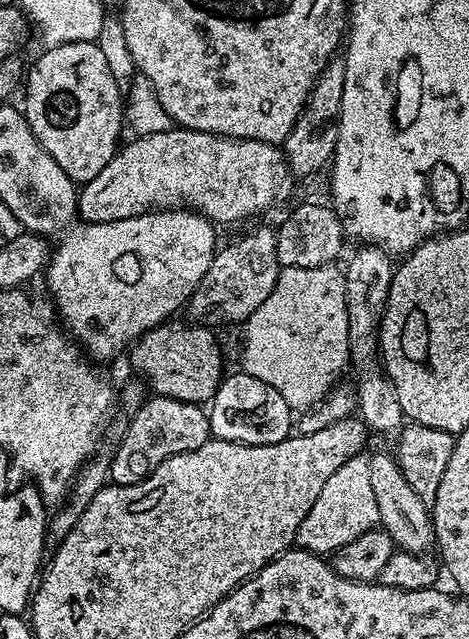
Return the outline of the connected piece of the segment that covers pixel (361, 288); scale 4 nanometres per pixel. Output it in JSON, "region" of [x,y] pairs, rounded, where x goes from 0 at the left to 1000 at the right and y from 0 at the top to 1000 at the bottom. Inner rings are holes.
{"region":[[[770,382],[763,391],[744,404],[744,412],[733,412],[736,462],[740,463],[740,526],[744,527],[744,565],[748,579],[761,584],[761,610],[757,609],[757,629],[765,637],[765,653],[797,681],[844,681],[866,659],[864,646],[851,638],[851,620],[842,613],[838,598],[821,585],[808,559],[808,524],[812,521],[812,496],[821,487],[821,476],[834,438],[842,421],[840,412],[821,393],[804,385]]]}

